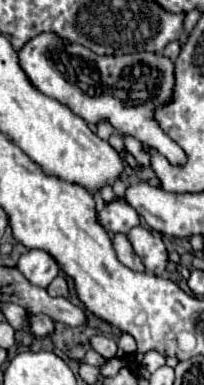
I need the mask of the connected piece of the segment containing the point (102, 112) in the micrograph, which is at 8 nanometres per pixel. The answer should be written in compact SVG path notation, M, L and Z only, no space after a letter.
M38 34L20 52L20 66L30 82L44 94L64 102L88 124L108 120L120 134L130 134L142 144L164 154L172 164L184 164L186 154L156 126L152 114L156 104L172 98L172 60L162 54L124 54L98 56L84 46L64 42L56 34Z

